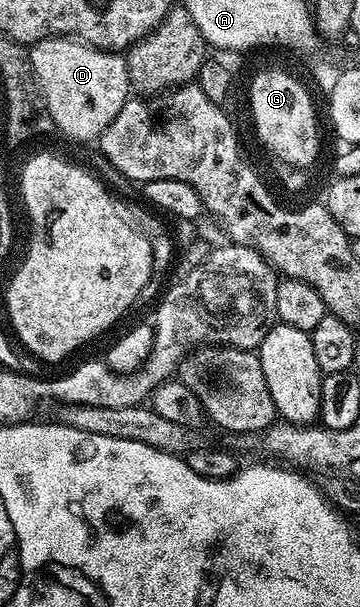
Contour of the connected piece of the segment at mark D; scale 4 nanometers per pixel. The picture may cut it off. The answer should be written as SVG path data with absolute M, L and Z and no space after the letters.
M78 38L38 40L30 45L29 51L31 69L39 81L39 91L56 129L60 133L63 131L71 140L98 141L109 122L117 118L132 91L126 59L118 52L92 48Z

